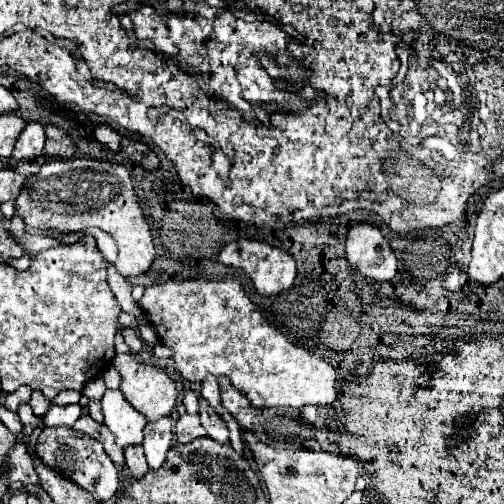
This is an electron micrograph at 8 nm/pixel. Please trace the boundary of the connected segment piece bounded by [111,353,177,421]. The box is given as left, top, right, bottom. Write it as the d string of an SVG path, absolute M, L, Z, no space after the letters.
M117 353L111 361L111 365L121 373L123 377L123 383L121 383L121 391L125 393L125 397L131 401L131 405L143 413L149 421L157 421L159 417L163 415L169 415L175 407L175 401L177 401L177 389L175 389L175 383L171 381L171 377L159 369L155 369L153 365L147 365L143 361L137 361L135 355L127 353L127 355L121 355Z

